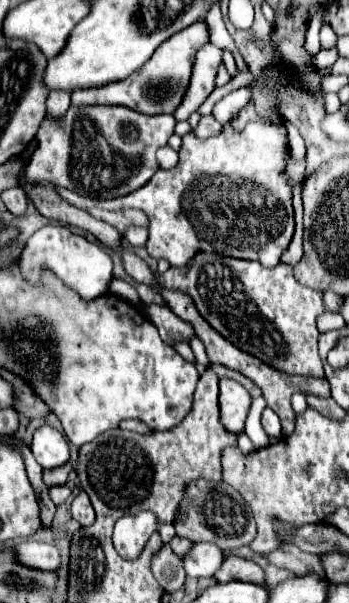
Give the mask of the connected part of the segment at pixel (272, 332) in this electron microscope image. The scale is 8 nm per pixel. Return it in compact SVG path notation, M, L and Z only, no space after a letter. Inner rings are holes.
M198 253L188 265L170 267L162 273L160 285L188 293L200 315L244 353L288 375L324 379L316 329L316 317L324 313L322 293L300 285L292 275L292 267L266 269L256 261Z

